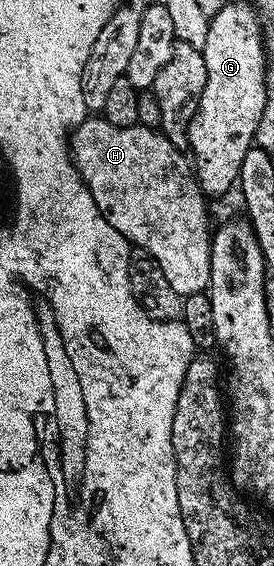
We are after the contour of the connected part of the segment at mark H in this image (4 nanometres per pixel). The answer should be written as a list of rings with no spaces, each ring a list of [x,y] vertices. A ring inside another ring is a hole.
[[[89,116],[73,129],[72,135],[68,141],[69,152],[73,159],[73,164],[77,168],[77,177],[84,182],[85,188],[91,192],[99,212],[108,220],[117,233],[129,241],[134,247],[144,248],[153,255],[153,259],[163,268],[163,276],[167,276],[167,281],[171,283],[171,288],[179,292],[182,296],[186,294],[203,294],[208,291],[209,277],[211,276],[211,225],[209,226],[209,210],[205,207],[207,196],[201,191],[201,185],[197,183],[197,175],[190,159],[171,140],[167,140],[160,130],[148,130],[145,126],[116,126],[108,122],[104,116]]]

